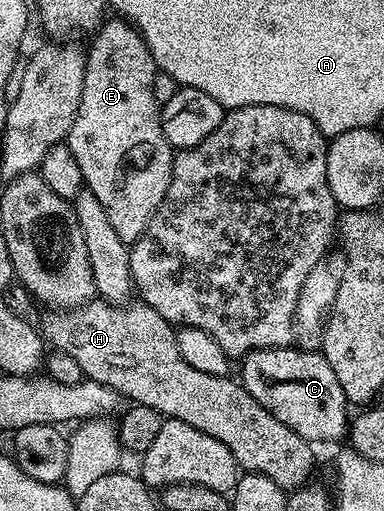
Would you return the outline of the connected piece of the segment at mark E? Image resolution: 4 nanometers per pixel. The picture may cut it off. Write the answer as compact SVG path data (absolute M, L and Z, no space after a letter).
M111 17L94 32L91 41L91 48L86 48L85 51L87 68L83 74L79 116L73 121L73 129L65 142L73 157L77 157L77 165L81 165L86 190L91 191L97 201L101 201L117 237L121 237L123 243L130 245L147 232L155 210L167 195L171 184L173 149L165 141L159 124L160 104L155 102L151 92L157 68L140 32L122 18Z

